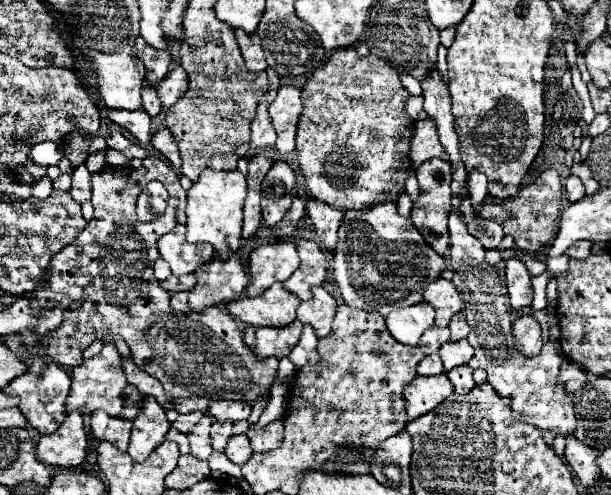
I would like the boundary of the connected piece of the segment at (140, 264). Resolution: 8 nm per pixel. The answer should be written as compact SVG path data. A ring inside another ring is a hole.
M146 157L144 167L140 169L106 166L100 173L92 175L92 205L92 219L88 221L84 231L74 239L74 243L64 247L64 251L60 251L60 255L52 259L44 275L44 285L40 289L24 293L32 299L32 315L38 317L42 311L46 311L48 307L42 307L44 303L58 303L64 311L64 321L58 325L58 329L46 335L40 335L32 329L20 331L18 335L22 337L22 345L28 347L30 353L52 357L58 365L74 367L82 363L82 351L88 345L92 345L96 339L104 339L106 335L114 333L126 341L134 363L144 373L152 375L162 383L168 401L176 401L180 397L204 397L244 401L254 405L258 397L268 397L272 383L276 381L278 359L264 359L264 363L252 359L252 351L248 351L248 347L242 341L240 325L220 307L208 307L204 315L174 311L168 303L168 291L164 291L154 277L152 265L160 257L160 253L156 251L156 239L160 239L160 235L168 233L178 223L186 223L186 191L180 185L178 171L172 171L170 165L166 167L158 157ZM148 181L162 181L168 189L170 203L160 219L152 223L140 223L136 217L136 199Z

